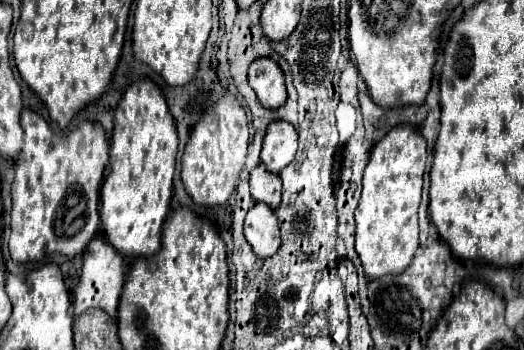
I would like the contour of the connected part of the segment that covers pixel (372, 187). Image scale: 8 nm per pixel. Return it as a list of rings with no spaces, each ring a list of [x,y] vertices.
[[[397,126],[371,150],[369,164],[363,174],[363,190],[359,206],[355,208],[355,252],[363,264],[367,280],[375,280],[387,274],[405,272],[411,264],[415,250],[419,246],[419,226],[417,226],[417,208],[421,202],[421,186],[425,172],[425,140],[417,128]]]

